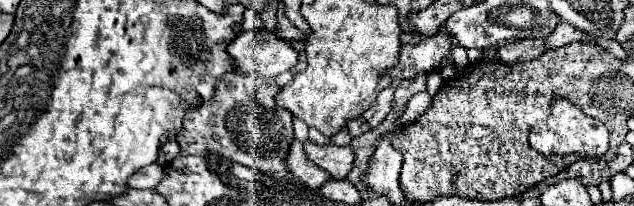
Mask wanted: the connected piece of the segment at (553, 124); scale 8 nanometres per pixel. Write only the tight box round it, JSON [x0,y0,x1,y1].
[529,100,609,156]

